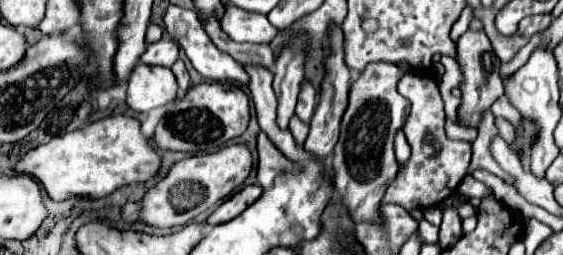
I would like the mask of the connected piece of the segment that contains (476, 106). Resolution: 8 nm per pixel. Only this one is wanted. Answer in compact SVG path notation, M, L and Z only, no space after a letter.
M470 29L456 43L456 61L464 75L464 81L460 85L462 101L458 107L458 121L462 127L478 129L484 111L488 111L492 107L492 103L504 95L504 85L502 85L502 77L500 77L500 61L492 51L492 45L490 45L490 39L486 37L486 33L470 31Z

